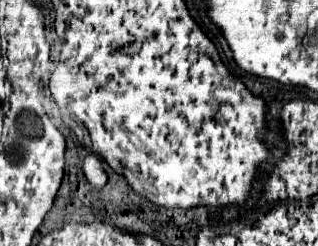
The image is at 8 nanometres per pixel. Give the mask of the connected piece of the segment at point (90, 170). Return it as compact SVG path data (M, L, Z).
M97 155L85 157L85 161L83 161L83 171L85 171L85 177L87 177L87 181L91 183L93 189L101 191L101 189L107 185L107 171L105 171L105 167L103 167L103 163L99 161Z

